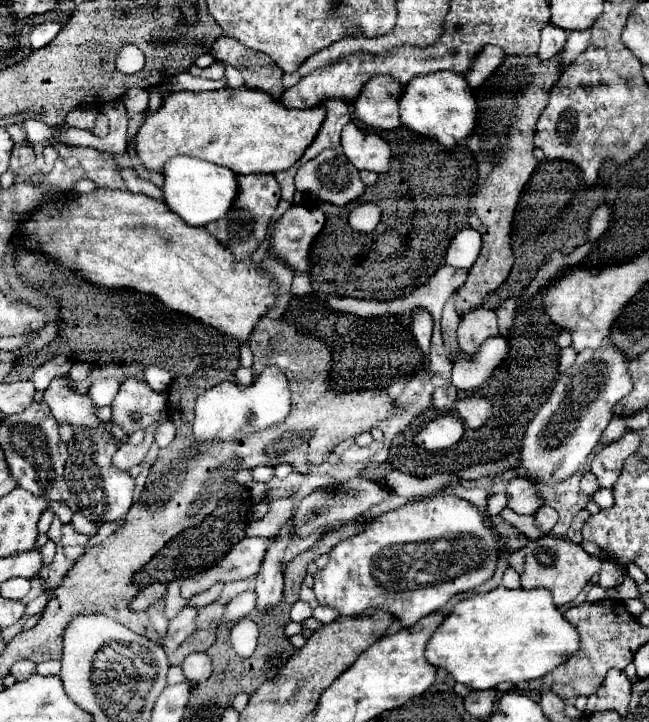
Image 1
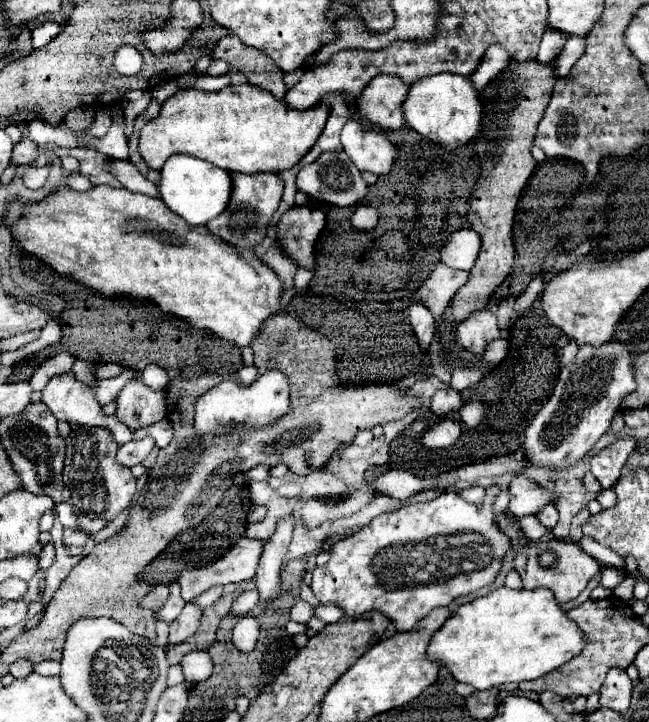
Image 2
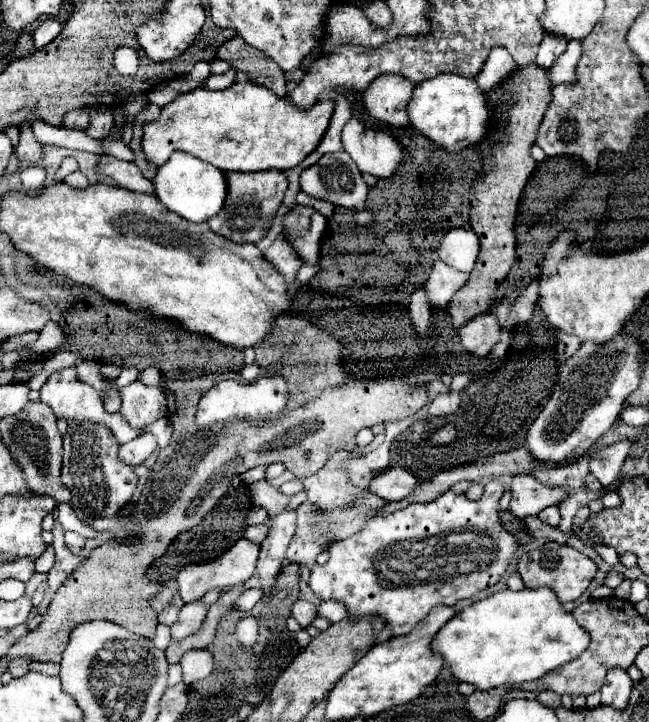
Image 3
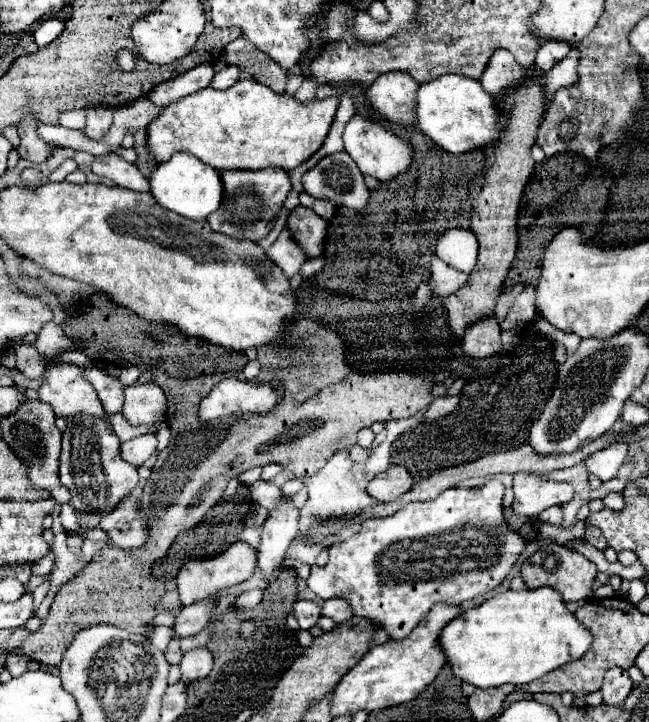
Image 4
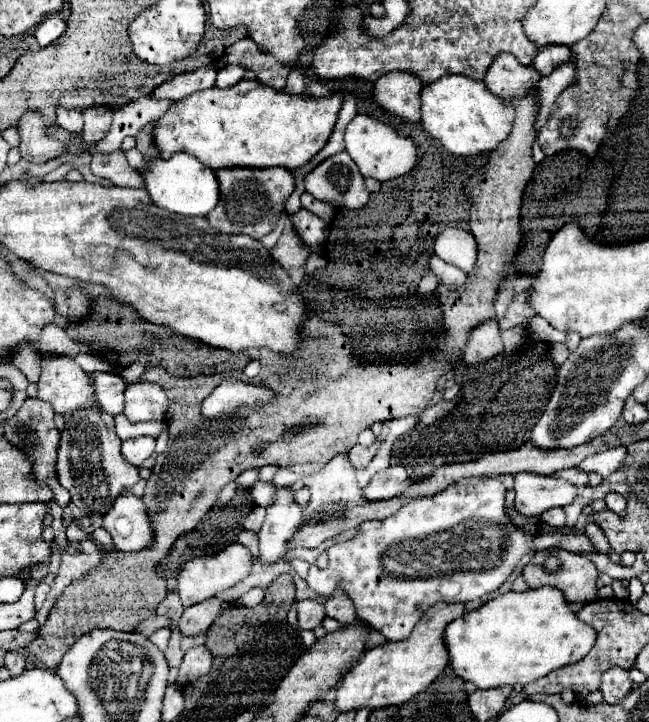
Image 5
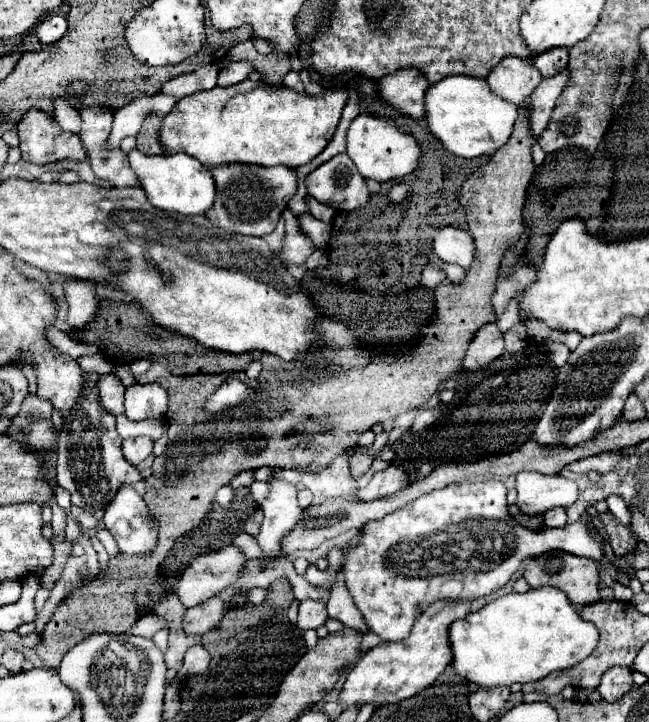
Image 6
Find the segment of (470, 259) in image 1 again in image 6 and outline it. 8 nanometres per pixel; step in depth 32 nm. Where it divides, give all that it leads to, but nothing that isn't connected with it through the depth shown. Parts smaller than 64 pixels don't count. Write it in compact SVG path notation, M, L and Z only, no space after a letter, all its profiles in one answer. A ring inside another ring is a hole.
M440 228L434 236L432 248L444 262L454 262L464 270L470 268L474 258L474 240L462 228Z

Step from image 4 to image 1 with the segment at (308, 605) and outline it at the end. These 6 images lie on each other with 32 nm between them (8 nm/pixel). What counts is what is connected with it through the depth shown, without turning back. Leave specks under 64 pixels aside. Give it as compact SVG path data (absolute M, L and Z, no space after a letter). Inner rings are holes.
M298 600L298 602L292 606L290 618L292 618L294 622L304 622L304 620L306 620L306 618L310 618L310 616L312 616L312 608L310 608L306 602Z

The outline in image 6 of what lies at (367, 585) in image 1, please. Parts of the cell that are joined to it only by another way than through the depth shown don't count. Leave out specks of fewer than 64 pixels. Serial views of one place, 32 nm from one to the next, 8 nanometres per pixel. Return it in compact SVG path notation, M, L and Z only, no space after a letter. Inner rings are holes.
M486 480L478 484L448 484L442 490L434 490L416 498L414 502L384 516L382 520L368 522L362 528L362 540L356 548L346 554L342 548L334 548L330 552L330 568L320 572L314 564L310 564L306 570L306 578L316 586L332 588L334 576L338 574L338 566L344 564L346 586L352 594L356 608L362 612L370 632L378 634L384 642L394 642L408 638L412 624L432 602L440 598L474 600L496 592L498 588L508 584L522 560L536 558L552 550L592 558L596 562L604 560L604 540L588 518L580 518L574 524L566 524L562 528L544 528L532 532L512 518L506 502L506 486L500 480Z

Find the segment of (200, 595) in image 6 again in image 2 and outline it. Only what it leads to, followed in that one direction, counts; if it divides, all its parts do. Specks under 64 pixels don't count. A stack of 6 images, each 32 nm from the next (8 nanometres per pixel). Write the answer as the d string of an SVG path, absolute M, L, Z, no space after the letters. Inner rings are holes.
M240 538L236 546L228 550L220 560L202 568L182 570L177 579L182 588L182 598L186 602L192 602L196 596L200 596L212 586L226 586L250 580L256 572L262 546L262 540Z

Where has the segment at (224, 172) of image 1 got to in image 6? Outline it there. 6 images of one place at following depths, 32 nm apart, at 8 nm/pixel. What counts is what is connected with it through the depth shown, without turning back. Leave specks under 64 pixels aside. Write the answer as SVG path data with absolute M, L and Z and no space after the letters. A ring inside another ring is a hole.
M132 150L128 154L130 166L140 182L140 188L146 192L148 202L154 208L160 210L174 210L180 214L204 214L214 200L214 180L208 172L206 166L202 166L196 158L176 152L176 154L158 154L158 156L148 156L138 150Z

